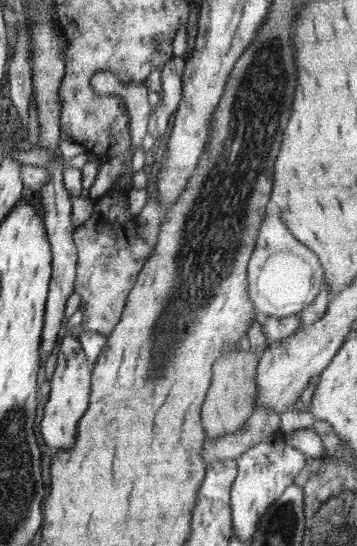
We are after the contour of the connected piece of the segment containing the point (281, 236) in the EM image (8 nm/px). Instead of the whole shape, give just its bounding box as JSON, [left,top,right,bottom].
[247,215,323,317]

